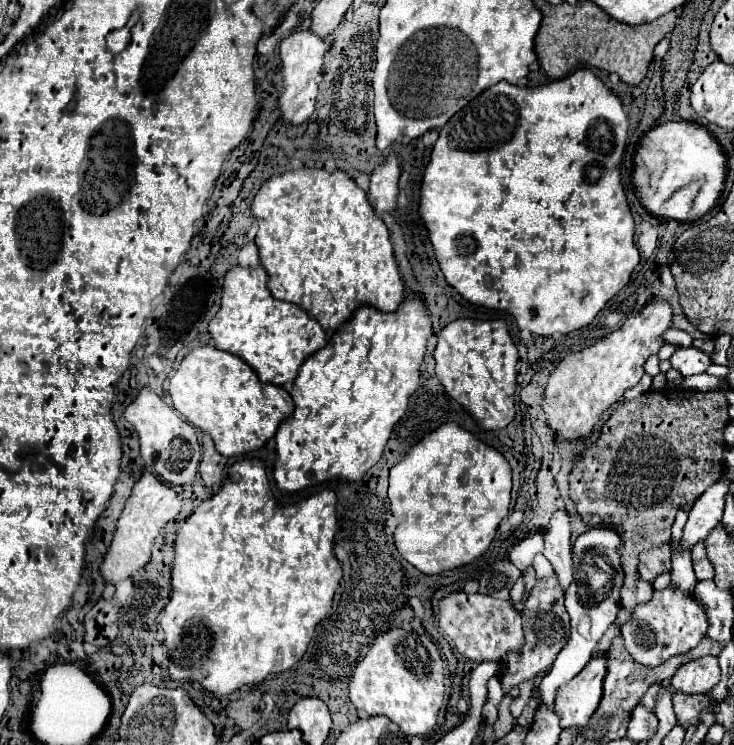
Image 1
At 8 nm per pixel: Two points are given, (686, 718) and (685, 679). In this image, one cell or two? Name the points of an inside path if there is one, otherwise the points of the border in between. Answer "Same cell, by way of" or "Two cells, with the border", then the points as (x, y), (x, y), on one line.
Two cells, with the border (673, 691), (684, 693), (687, 695), (707, 695)

